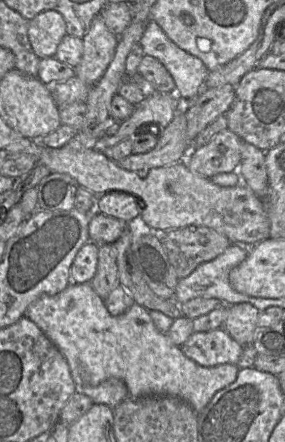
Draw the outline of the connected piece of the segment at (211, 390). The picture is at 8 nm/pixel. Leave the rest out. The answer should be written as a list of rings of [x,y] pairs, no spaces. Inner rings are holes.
[[[71,282],[64,290],[53,296],[42,296],[25,311],[55,347],[65,357],[77,387],[97,386],[109,378],[122,380],[132,397],[173,396],[187,402],[196,413],[202,411],[220,390],[232,384],[238,375],[235,364],[225,363],[213,367],[203,367],[182,352],[181,348],[170,341],[165,333],[155,326],[149,311],[136,302],[123,314],[112,316],[104,300],[90,283]]]

